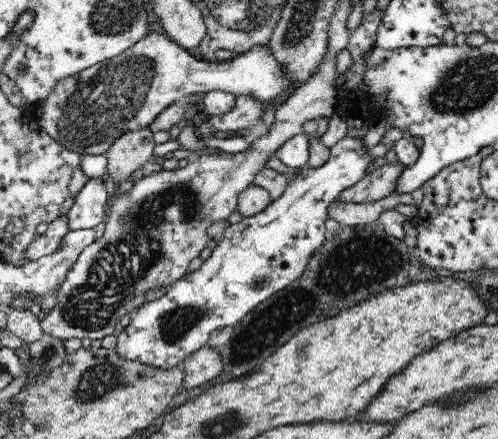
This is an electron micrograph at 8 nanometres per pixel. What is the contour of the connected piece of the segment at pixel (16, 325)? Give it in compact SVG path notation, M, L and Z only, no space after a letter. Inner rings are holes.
M27 303L16 304L16 307L8 310L7 317L7 329L23 342L32 343L42 336L41 320L30 310Z

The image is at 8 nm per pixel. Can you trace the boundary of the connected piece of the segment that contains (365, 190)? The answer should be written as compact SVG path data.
M402 163L376 165L358 182L338 194L340 203L364 204L392 195L396 182L406 166Z

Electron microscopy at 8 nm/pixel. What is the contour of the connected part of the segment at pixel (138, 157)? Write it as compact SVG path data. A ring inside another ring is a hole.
M149 128L124 133L105 153L107 175L116 185L131 181L153 157L154 133Z

